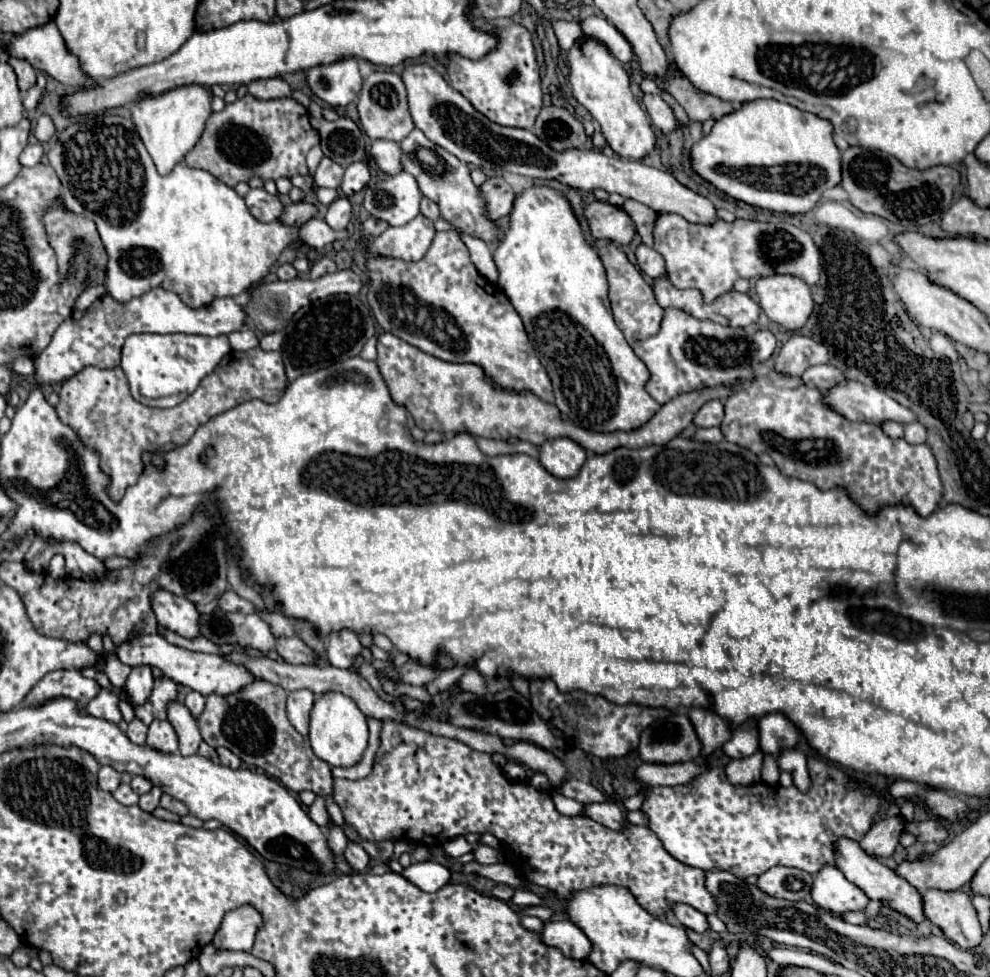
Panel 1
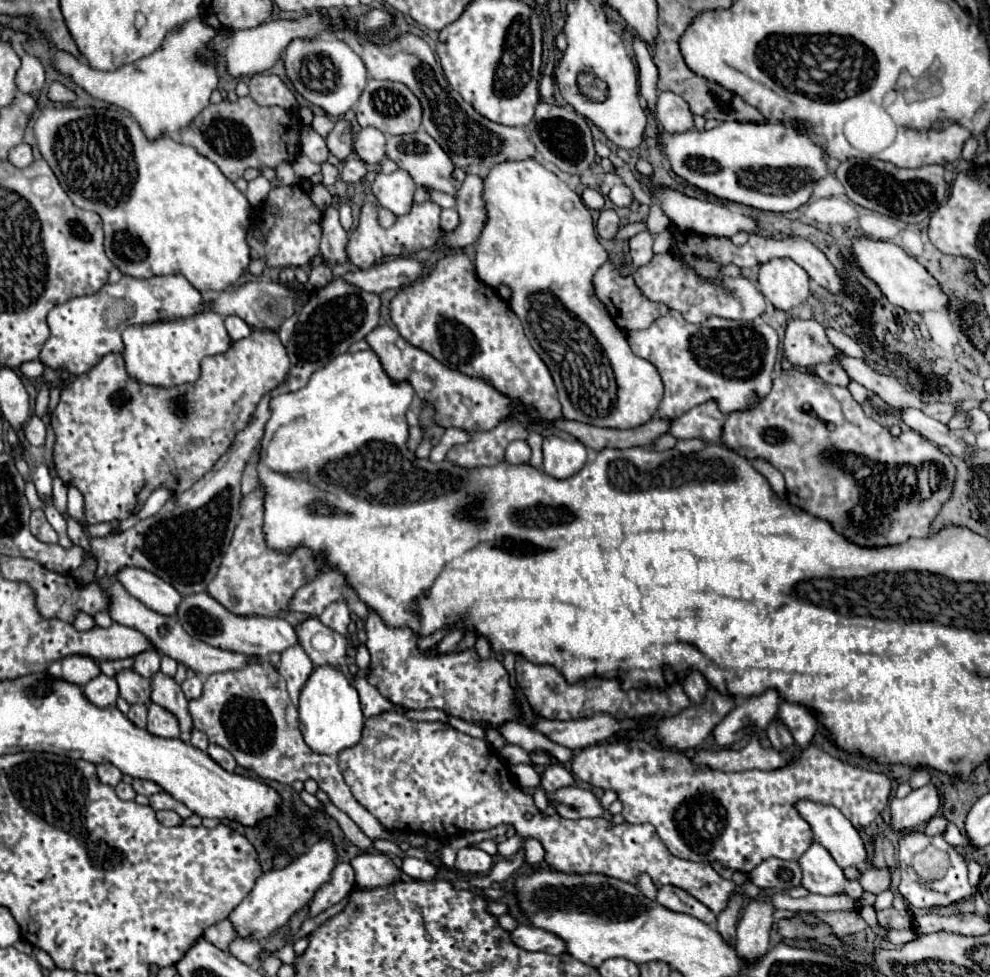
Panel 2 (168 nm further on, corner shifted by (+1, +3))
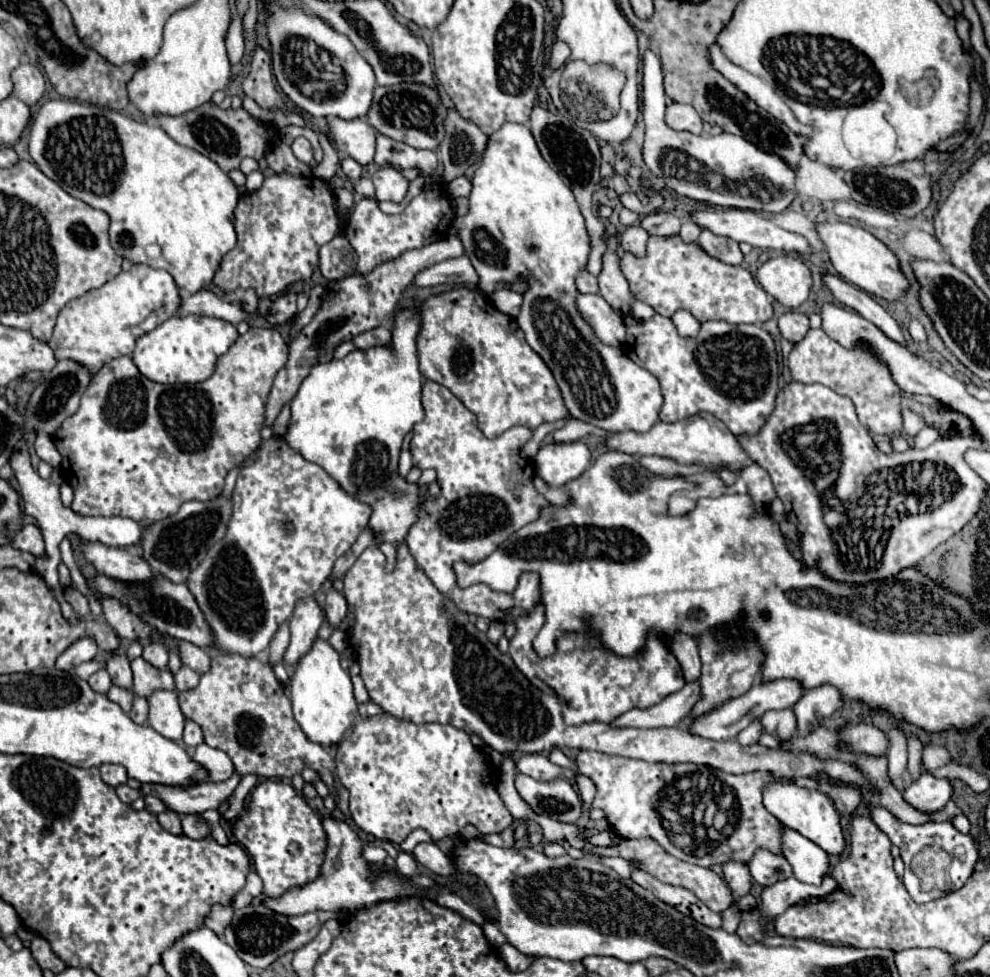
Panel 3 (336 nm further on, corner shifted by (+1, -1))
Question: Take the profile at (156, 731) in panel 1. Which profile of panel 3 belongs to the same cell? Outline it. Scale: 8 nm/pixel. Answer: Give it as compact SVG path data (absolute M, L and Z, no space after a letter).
M156 691L152 693L152 697L148 697L148 703L150 703L148 725L162 737L180 743L184 729L184 715L178 705L178 693Z

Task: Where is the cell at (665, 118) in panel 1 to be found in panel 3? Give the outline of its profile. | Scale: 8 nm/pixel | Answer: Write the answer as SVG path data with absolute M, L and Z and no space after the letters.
M670 103L666 107L666 125L676 131L690 131L694 135L702 133L702 119L692 105Z

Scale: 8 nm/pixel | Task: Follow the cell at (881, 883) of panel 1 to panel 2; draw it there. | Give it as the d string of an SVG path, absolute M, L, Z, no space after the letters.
M800 799L800 801L796 801L796 811L800 813L800 817L804 817L804 821L808 821L808 825L814 833L814 841L824 845L840 867L856 865L862 871L866 869L864 843L862 843L858 831L854 829L854 825L834 805L824 805L824 803L814 803L814 801L808 801L808 799Z

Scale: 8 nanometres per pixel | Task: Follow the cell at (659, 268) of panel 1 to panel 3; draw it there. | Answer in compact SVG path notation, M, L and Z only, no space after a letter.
M632 225L632 227L626 227L626 231L622 233L622 249L626 253L632 253L636 257L644 257L646 255L646 243L648 243L648 233L640 227L640 225Z

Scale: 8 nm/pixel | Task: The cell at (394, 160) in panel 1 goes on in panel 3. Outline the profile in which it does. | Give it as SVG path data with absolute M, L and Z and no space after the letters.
M330 119L330 131L334 143L340 151L348 153L360 165L370 165L374 161L376 131L364 119Z

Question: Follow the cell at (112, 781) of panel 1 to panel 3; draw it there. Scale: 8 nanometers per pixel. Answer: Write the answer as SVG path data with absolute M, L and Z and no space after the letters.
M114 763L100 765L100 773L102 773L102 781L108 783L110 787L118 787L118 785L126 783L126 779L128 779L126 769L122 765L114 765Z

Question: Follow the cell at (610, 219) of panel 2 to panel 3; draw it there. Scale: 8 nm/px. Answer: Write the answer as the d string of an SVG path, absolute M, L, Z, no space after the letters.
M606 235L606 253L602 257L602 271L598 275L600 295L608 301L608 305L620 315L628 315L632 309L632 293L628 289L628 281L620 271L620 259L616 255L618 239L616 235Z

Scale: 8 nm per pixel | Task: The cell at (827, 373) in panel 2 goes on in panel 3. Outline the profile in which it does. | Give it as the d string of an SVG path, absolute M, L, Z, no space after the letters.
M810 329L808 335L804 337L804 341L794 345L794 349L790 353L790 373L792 373L794 381L822 383L822 385L830 387L832 391L836 391L838 395L850 397L856 405L858 419L874 435L888 435L888 437L898 435L902 431L902 417L900 417L902 407L910 407L912 411L920 413L926 419L926 423L934 425L944 435L946 435L946 429L948 431L952 429L954 435L956 433L958 435L974 433L972 421L958 411L948 411L942 405L920 405L912 399L900 397L898 395L900 387L892 381L888 367L884 363L880 363L866 345L860 345L856 349L844 349L838 341L830 339L822 329Z

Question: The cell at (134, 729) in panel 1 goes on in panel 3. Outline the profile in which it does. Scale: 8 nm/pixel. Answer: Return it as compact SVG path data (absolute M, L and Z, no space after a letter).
M136 697L134 699L132 711L130 711L130 719L134 723L140 723L140 725L146 723L146 719L148 719L148 701L144 697Z

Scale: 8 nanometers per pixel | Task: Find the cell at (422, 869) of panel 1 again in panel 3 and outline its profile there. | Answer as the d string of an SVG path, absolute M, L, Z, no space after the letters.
M400 853L398 855L398 859L396 859L396 869L402 873L402 875L406 875L406 877L412 877L414 873L416 873L416 869L418 869L418 865L416 865L416 861L414 861L414 857L410 855L410 853Z

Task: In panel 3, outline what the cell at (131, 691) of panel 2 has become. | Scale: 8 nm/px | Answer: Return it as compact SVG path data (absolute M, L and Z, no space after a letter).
M116 653L110 655L108 661L106 661L106 671L110 673L114 685L132 691L132 687L134 687L132 679L134 679L134 675L132 675L130 661L126 659L126 655L116 655Z

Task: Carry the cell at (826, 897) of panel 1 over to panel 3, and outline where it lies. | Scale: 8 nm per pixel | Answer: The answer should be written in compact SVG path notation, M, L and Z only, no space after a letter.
M794 829L784 831L782 851L794 869L794 877L802 883L820 885L830 873L828 853Z

